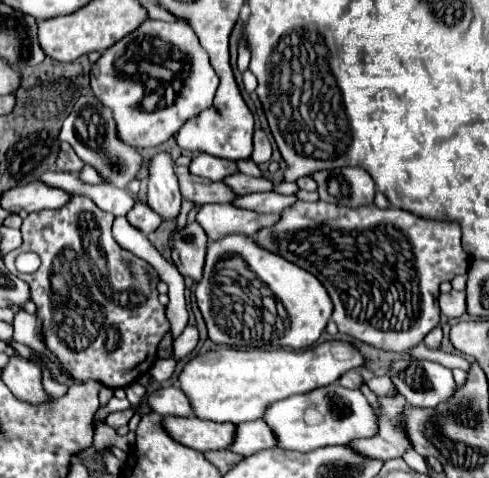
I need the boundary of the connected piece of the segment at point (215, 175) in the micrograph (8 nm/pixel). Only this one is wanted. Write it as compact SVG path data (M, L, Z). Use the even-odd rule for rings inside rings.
M197 154L189 168L191 168L191 172L195 172L201 178L223 180L223 178L237 172L237 162L215 158L215 156L209 156L209 154Z

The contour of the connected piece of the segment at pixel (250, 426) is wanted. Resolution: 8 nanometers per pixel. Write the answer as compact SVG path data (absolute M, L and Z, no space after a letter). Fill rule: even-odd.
M263 420L243 422L243 424L237 424L237 428L239 428L239 432L235 434L235 444L231 444L231 448L229 448L233 452L239 452L243 456L251 456L255 452L277 446L273 430Z

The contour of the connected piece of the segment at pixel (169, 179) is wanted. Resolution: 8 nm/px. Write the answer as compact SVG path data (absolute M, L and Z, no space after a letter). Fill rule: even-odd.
M157 154L149 164L149 188L147 204L163 220L175 220L181 210L181 192L177 176L173 172L173 160L169 154Z

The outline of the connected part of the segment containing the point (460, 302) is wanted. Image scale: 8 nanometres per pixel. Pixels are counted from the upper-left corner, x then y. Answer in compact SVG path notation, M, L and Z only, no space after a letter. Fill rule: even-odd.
M451 290L449 294L441 294L439 296L439 304L441 304L441 312L445 316L449 316L449 318L461 318L467 312L465 292Z

